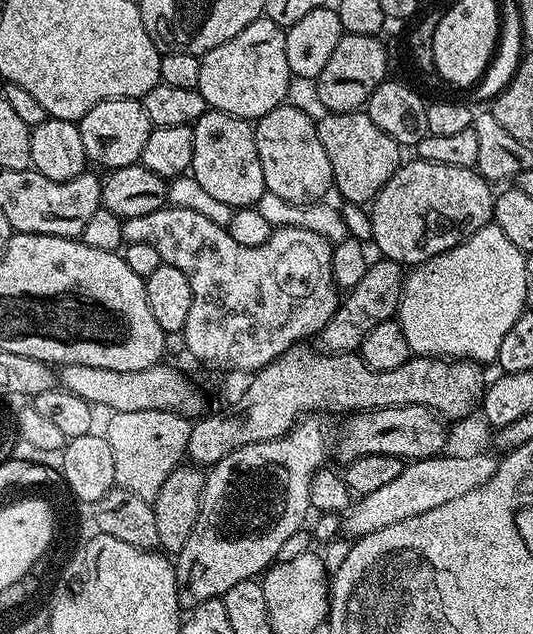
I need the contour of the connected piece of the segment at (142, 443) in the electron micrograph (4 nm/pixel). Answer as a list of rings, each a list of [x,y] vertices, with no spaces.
[[[164,411],[118,412],[110,413],[107,418],[104,436],[115,456],[115,484],[152,501],[163,486],[164,479],[183,460],[193,422],[178,413]]]

